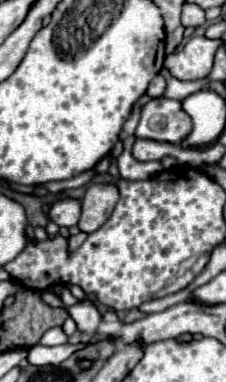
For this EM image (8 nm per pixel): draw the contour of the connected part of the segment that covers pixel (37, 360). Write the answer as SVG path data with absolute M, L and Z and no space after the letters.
M36 345L30 349L28 361L32 365L58 365L62 363L66 357L70 357L76 349L80 349L80 345L58 345L58 347L44 347L44 345Z

